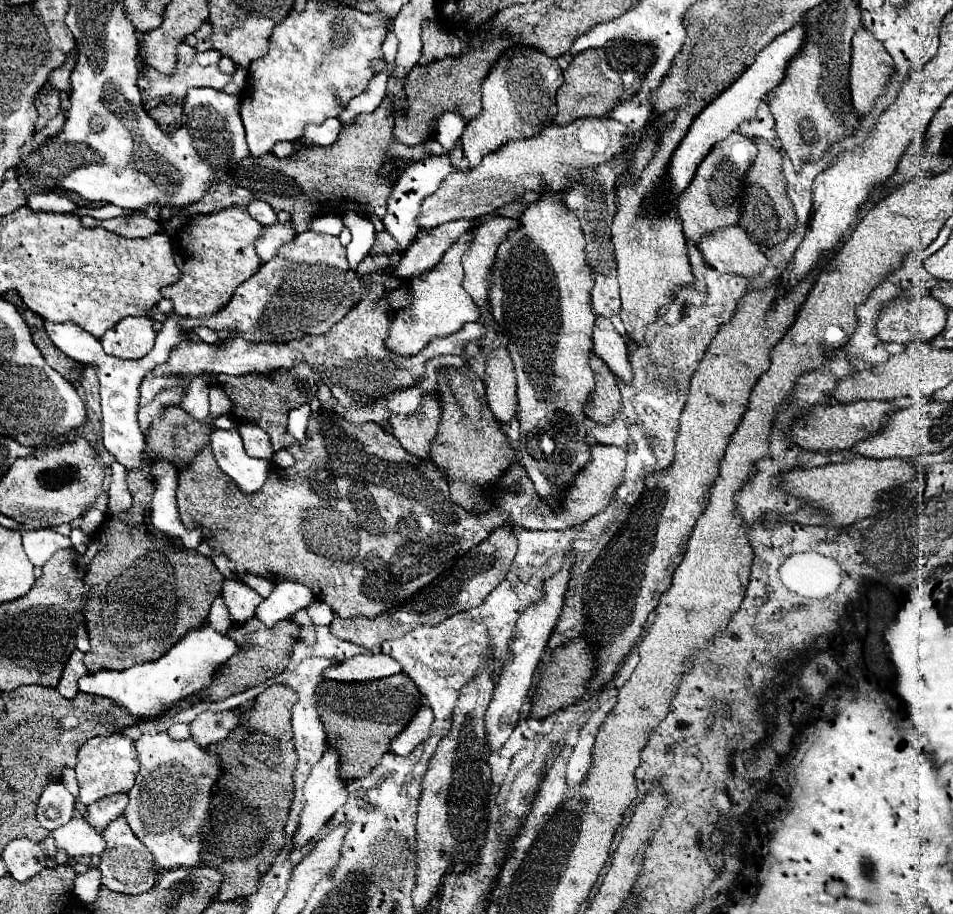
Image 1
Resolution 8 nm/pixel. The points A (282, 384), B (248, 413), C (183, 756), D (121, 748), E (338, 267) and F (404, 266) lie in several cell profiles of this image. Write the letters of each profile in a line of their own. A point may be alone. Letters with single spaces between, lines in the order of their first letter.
A B
C
D
E
F

